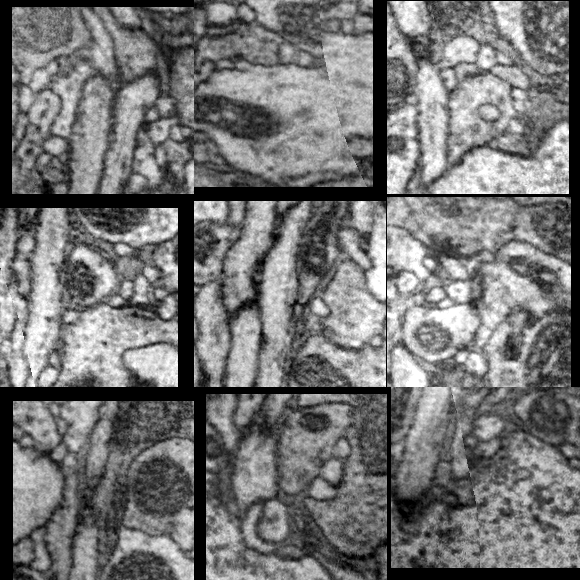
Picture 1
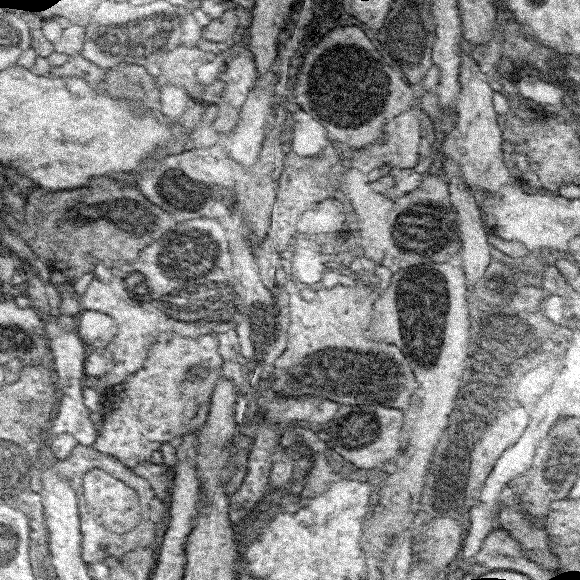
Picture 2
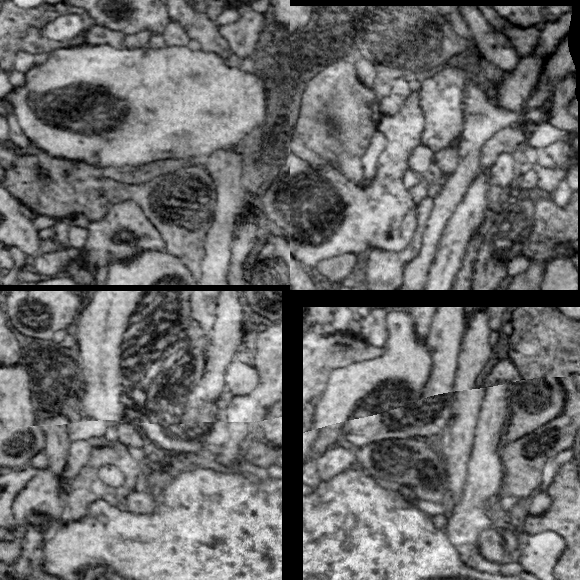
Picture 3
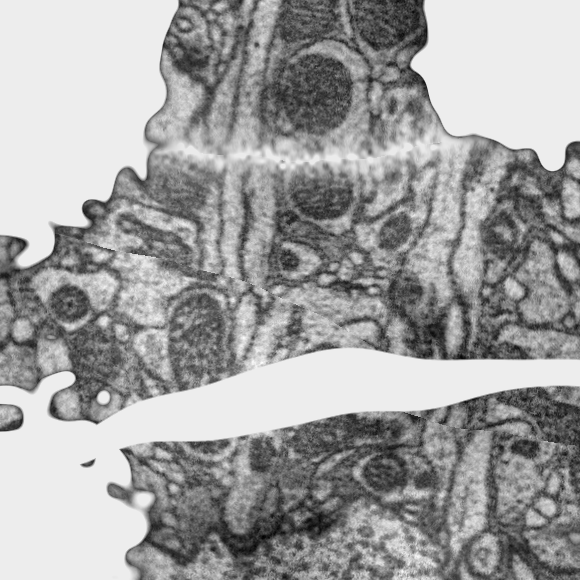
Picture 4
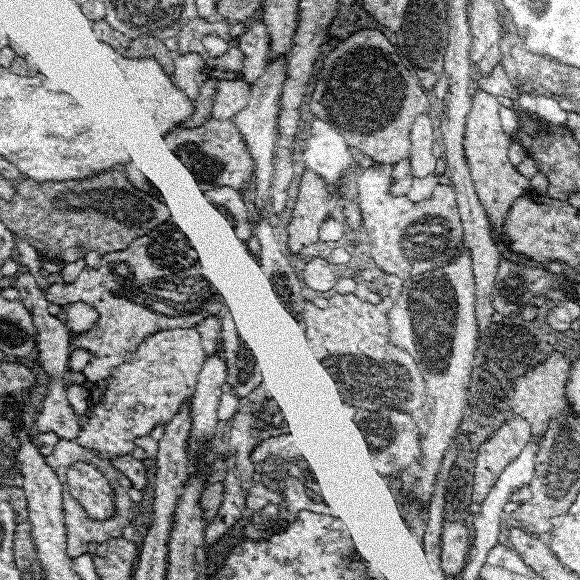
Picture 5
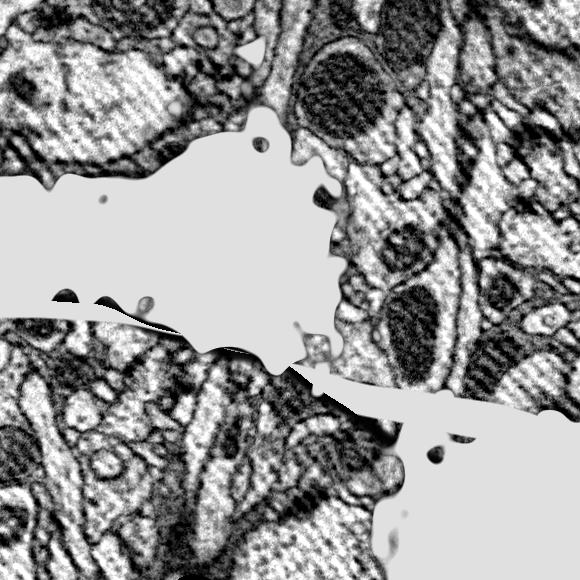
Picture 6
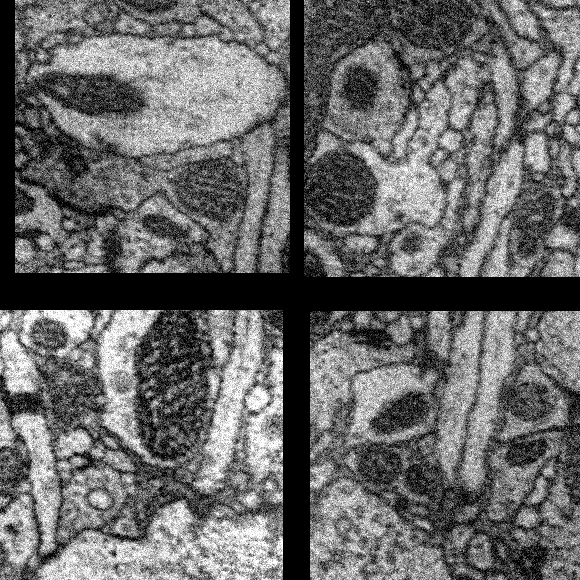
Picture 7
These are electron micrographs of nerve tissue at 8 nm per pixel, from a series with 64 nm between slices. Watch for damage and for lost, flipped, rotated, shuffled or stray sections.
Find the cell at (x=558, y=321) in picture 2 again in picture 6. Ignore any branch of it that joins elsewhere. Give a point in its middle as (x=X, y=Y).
(x=545, y=322)

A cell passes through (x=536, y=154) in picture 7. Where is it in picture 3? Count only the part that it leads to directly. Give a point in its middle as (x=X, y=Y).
(x=506, y=179)

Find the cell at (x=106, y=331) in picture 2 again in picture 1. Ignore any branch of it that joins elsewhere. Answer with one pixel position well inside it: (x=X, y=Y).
(x=434, y=336)

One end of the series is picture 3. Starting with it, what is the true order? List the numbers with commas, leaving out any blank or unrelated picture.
3, 7, 1, 4, 6, 5, 2

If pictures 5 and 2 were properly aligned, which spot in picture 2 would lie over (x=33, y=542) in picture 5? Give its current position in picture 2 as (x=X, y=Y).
(x=48, y=548)

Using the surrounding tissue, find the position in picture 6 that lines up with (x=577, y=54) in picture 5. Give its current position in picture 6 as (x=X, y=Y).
(x=570, y=54)

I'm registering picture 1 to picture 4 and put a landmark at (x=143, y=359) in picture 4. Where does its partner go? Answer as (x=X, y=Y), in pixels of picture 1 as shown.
(x=498, y=8)

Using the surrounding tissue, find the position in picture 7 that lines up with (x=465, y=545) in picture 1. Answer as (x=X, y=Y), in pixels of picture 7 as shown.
(x=256, y=560)

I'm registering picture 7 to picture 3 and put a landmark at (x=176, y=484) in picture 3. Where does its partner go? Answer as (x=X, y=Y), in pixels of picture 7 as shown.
(x=160, y=506)

